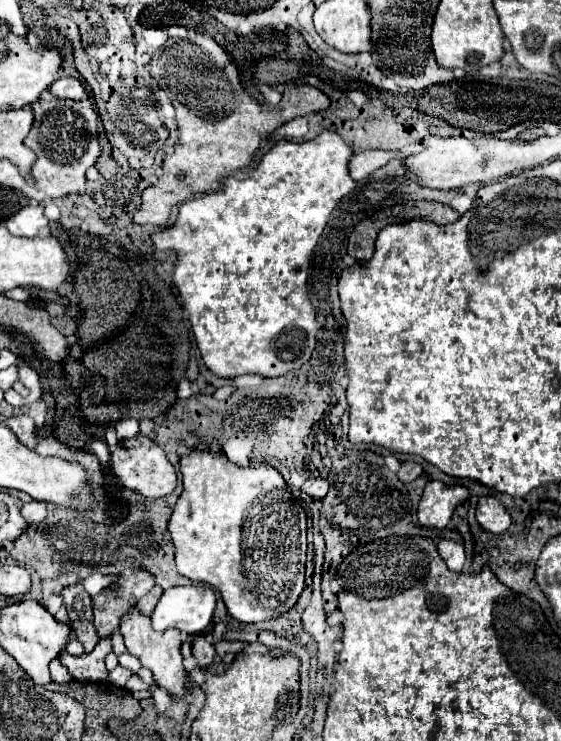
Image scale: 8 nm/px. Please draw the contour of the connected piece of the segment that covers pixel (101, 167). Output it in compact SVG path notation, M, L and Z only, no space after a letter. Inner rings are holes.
M101 142L101 148L103 148L103 152L101 152L99 160L97 160L97 170L101 172L101 176L111 178L111 176L117 174L117 170L119 170L121 166L119 166L119 164L115 162L115 158L111 156L111 144L109 144L109 142Z

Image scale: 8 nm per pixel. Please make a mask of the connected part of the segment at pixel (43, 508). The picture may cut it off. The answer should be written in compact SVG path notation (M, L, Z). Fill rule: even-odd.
M33 500L30 503L24 504L21 514L25 518L27 526L39 524L47 514L47 505L46 503Z

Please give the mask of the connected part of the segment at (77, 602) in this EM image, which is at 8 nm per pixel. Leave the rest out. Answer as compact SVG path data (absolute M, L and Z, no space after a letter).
M77 582L73 586L65 586L61 592L61 598L69 612L73 632L77 632L77 638L85 644L85 652L91 652L95 648L95 644L99 642L99 636L95 634L95 624L93 624L91 594L85 592L83 582Z

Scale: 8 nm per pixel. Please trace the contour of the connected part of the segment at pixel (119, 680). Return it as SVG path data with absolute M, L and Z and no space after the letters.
M117 666L113 672L109 672L109 682L117 684L117 686L125 686L125 682L131 678L131 674L133 674L133 672L129 672L127 668Z

